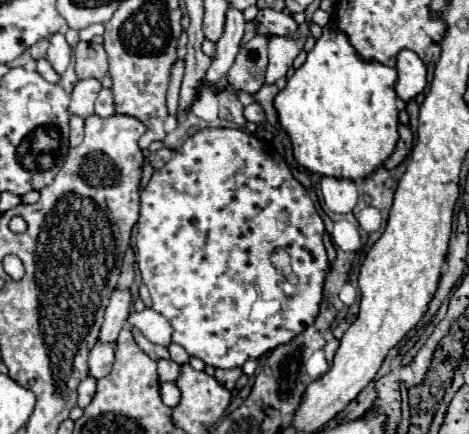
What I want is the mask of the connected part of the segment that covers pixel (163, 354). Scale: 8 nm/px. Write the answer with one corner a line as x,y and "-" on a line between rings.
131,328
131,332
135,334
139,348
141,348
147,356
151,356
153,360
159,360
159,358
169,358
169,352
167,352
167,348
165,348
165,346
159,346
159,344
149,342
147,338
143,338
143,336
139,334
139,330
137,330
137,328

